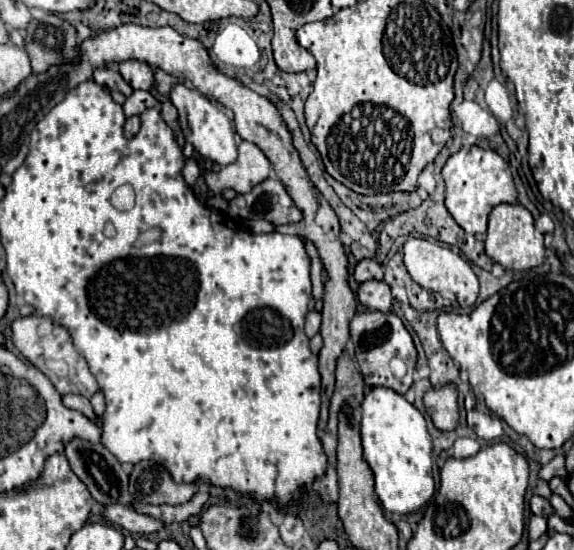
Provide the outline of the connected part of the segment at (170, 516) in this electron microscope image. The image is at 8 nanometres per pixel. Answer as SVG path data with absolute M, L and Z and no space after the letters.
M197 492L195 498L191 498L191 502L185 502L185 504L179 504L179 506L167 506L167 504L145 506L145 504L135 504L135 510L143 512L143 514L151 514L151 516L155 516L155 518L171 524L171 522L183 522L189 516L199 514L203 510L203 506L205 506L207 500L209 500L209 494Z

